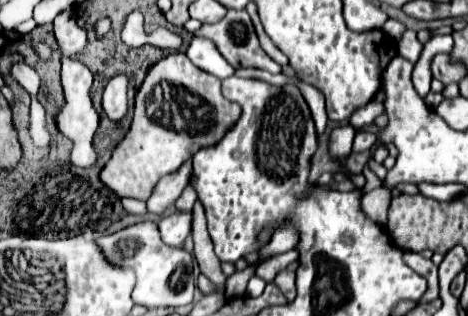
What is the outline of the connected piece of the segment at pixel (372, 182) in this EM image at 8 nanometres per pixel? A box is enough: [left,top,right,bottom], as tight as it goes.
[361,162,382,194]

